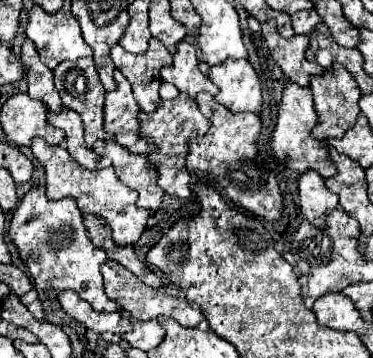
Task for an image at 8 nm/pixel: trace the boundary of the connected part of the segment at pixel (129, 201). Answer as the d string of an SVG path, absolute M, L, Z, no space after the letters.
M42 138L32 140L32 154L44 164L46 168L46 196L50 200L62 200L66 196L72 196L78 202L78 208L82 214L94 214L104 220L104 224L110 224L114 242L118 246L136 244L146 230L146 220L150 216L148 210L136 206L136 192L128 188L114 172L114 168L102 168L96 172L90 172L82 168L66 148L62 146L50 146Z

